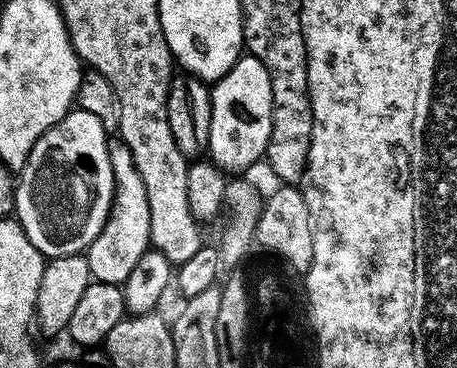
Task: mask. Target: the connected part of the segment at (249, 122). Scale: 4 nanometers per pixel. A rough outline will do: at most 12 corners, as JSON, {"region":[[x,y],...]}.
{"region":[[243,54],[210,93],[209,158],[246,173],[266,154],[272,83]]}

